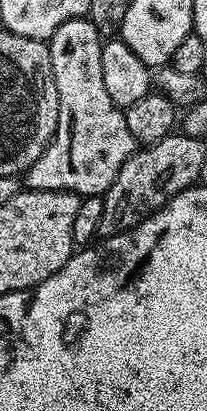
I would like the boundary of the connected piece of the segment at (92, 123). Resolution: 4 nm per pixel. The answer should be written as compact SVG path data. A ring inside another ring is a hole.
M89 18L69 19L56 29L48 41L70 41L70 51L76 51L76 75L60 79L58 100L60 113L56 133L45 153L25 172L24 183L32 191L72 191L79 197L103 196L114 184L124 161L134 154L136 140L128 129L123 108L116 106L100 83L100 53L103 36Z

